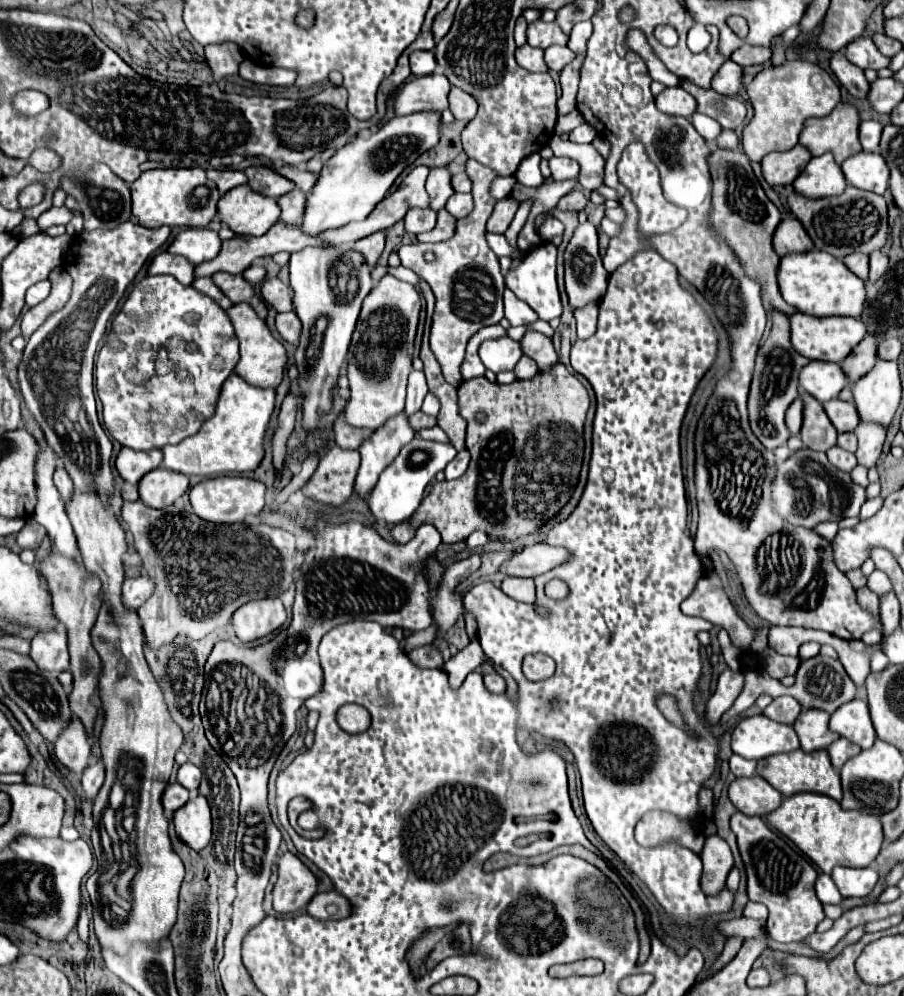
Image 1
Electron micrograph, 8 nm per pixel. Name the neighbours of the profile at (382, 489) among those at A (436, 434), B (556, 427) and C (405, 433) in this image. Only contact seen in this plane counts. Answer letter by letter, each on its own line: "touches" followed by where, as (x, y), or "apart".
A: touches (430, 440)
B: touches (416, 509)
C: touches (389, 464)

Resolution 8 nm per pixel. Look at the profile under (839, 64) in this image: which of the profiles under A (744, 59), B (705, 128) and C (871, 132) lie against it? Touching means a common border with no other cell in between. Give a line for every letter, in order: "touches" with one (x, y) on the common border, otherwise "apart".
A: apart
B: apart
C: apart

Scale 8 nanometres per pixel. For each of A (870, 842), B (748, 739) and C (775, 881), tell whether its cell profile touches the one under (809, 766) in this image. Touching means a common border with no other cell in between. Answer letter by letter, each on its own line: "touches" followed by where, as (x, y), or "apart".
A: touches (814, 792)
B: touches (778, 753)
C: apart

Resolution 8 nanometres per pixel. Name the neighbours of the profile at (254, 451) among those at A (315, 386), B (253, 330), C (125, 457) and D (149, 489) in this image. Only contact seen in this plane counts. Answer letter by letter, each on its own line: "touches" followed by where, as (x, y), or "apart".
A: apart
B: touches (252, 383)
C: touches (162, 457)
D: touches (173, 470)

